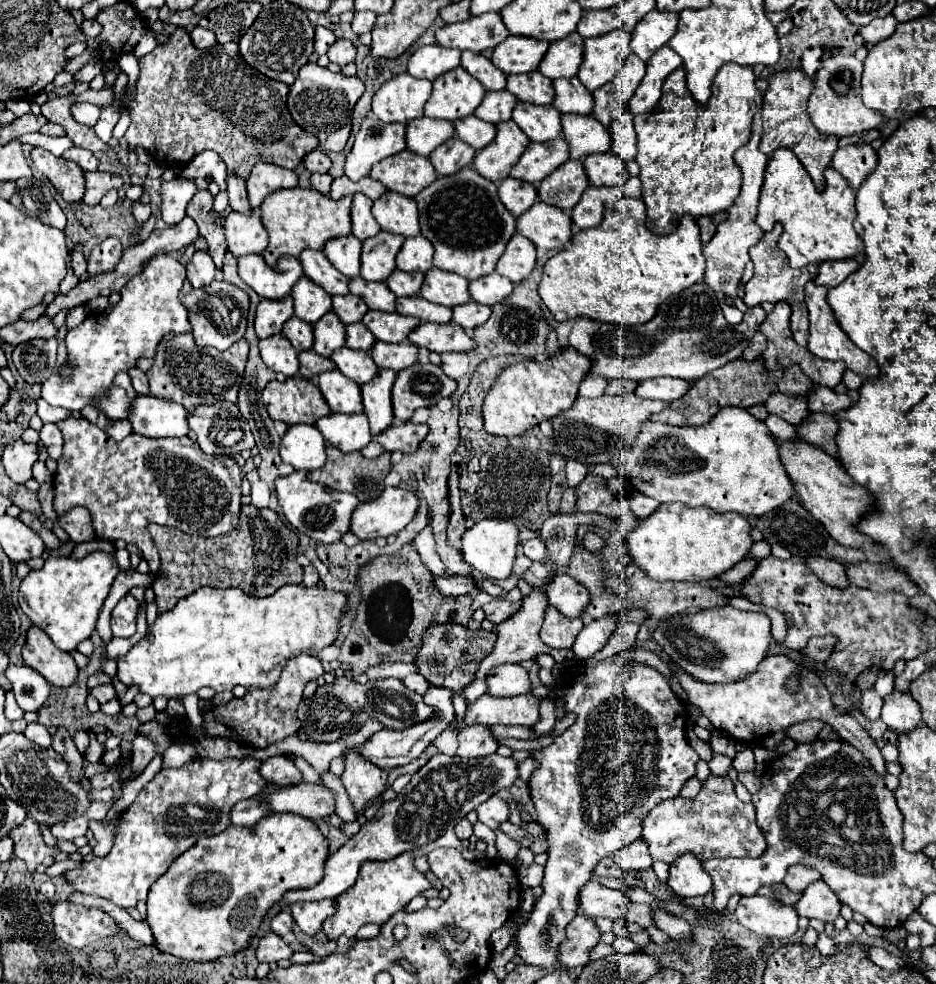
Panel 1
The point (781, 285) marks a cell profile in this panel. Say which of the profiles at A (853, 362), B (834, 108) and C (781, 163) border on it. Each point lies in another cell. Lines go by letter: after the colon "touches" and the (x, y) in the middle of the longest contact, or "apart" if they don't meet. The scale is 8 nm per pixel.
A: touches (807, 310)
B: apart
C: touches (785, 252)

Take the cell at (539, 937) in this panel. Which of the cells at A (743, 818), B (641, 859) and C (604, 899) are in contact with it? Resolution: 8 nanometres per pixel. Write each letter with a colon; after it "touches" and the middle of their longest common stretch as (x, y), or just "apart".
A: touches (651, 810)
B: touches (625, 845)
C: touches (579, 893)

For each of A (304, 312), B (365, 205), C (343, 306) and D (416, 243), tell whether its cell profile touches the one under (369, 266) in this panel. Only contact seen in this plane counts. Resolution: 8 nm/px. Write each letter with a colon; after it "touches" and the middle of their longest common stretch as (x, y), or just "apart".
A: apart
B: touches (372, 235)
C: apart
D: touches (397, 254)

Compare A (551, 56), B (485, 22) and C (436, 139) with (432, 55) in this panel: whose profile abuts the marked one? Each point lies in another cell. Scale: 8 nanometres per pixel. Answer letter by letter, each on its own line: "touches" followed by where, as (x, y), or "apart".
A: apart
B: touches (448, 47)
C: apart

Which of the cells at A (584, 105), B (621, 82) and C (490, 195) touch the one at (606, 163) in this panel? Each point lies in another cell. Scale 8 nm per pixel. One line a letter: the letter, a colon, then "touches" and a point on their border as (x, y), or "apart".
A: apart
B: apart
C: apart

